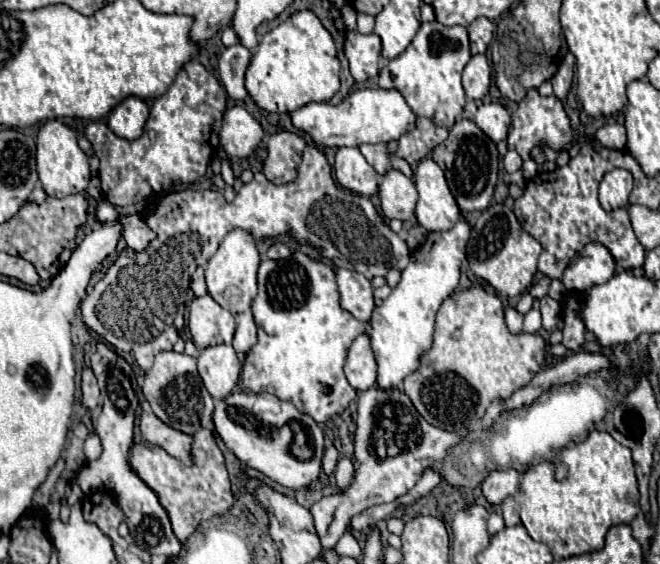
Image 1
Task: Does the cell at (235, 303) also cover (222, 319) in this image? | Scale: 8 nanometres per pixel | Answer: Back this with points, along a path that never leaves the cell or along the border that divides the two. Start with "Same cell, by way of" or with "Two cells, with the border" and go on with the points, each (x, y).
Two cells, with the border (208, 293), (217, 304), (229, 310), (236, 317), (238, 329), (237, 334), (234, 335), (232, 345)

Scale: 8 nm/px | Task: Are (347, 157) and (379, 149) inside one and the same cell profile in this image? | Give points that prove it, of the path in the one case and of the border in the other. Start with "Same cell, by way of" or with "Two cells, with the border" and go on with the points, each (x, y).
Two cells, with the border (359, 147), (365, 160), (380, 175)

